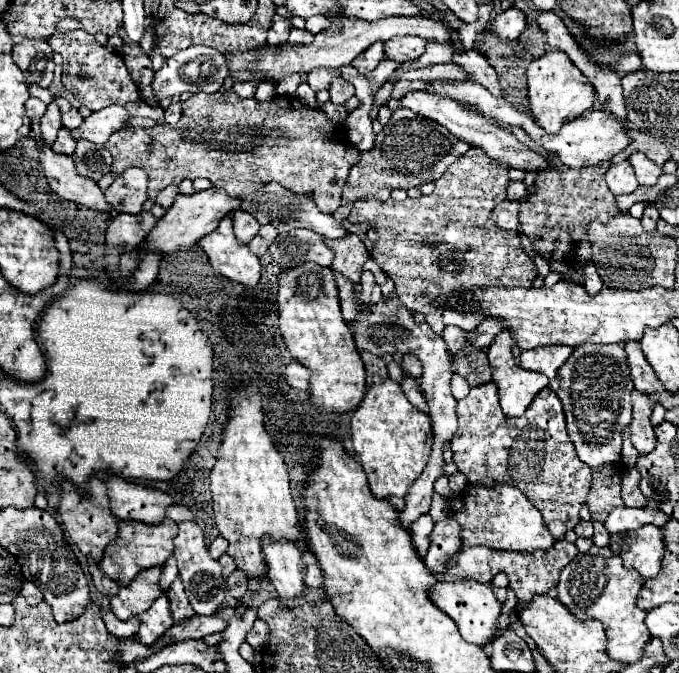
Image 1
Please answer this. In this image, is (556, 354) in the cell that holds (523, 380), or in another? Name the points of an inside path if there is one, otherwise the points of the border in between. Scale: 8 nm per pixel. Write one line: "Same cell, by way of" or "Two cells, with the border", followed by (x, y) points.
Two cells, with the border (522, 350), (518, 358), (520, 366), (529, 371), (542, 373), (542, 376), (546, 376), (549, 380), (548, 387)

